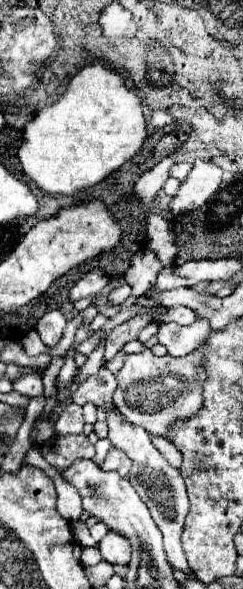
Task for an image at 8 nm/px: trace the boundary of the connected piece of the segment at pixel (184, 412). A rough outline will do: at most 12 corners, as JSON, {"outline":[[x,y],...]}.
{"outline":[[206,345],[128,355],[114,403],[168,437],[204,407]]}

